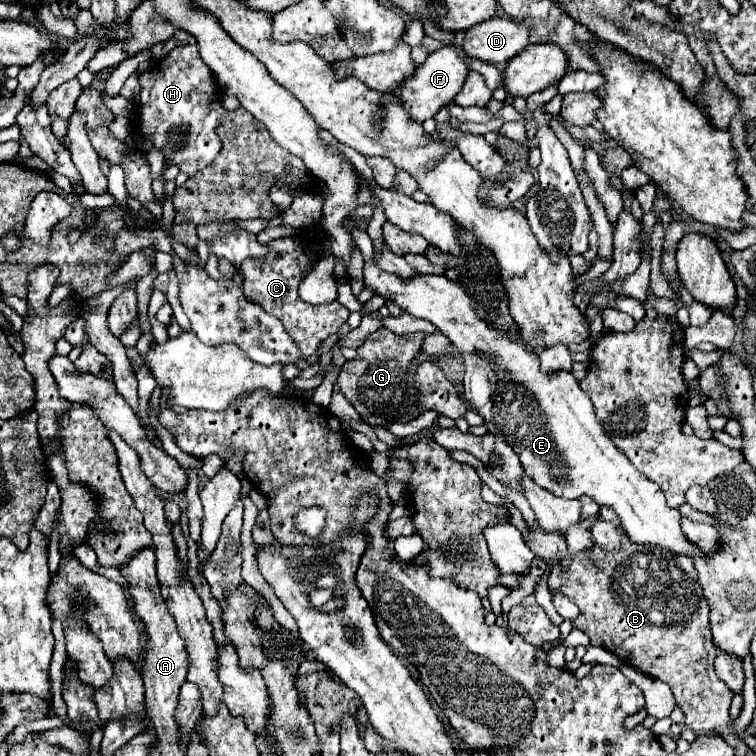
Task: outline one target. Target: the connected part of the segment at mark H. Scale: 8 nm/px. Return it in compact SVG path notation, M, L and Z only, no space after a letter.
M176 46L152 70L140 74L140 84L140 102L144 102L144 108L138 110L140 124L136 132L152 138L154 148L164 152L166 162L180 166L188 176L206 168L222 148L214 130L218 120L226 116L226 108L222 106L210 68L200 60L198 46Z

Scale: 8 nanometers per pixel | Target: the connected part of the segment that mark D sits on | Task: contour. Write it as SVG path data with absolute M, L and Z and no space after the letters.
M492 18L464 32L462 48L468 58L504 64L528 46L528 28L510 18Z

